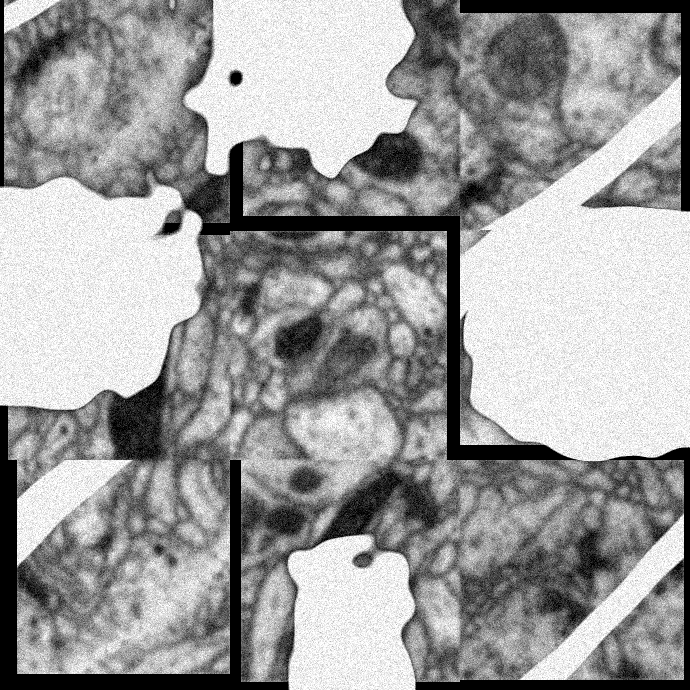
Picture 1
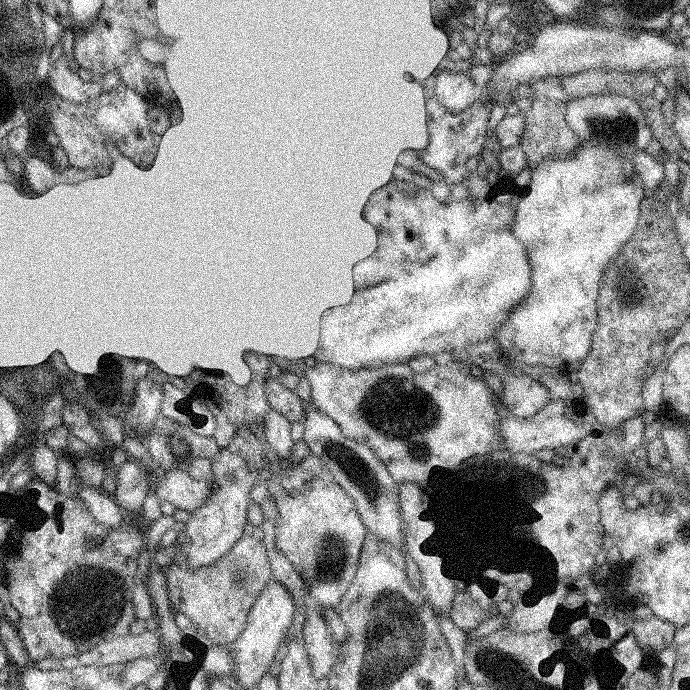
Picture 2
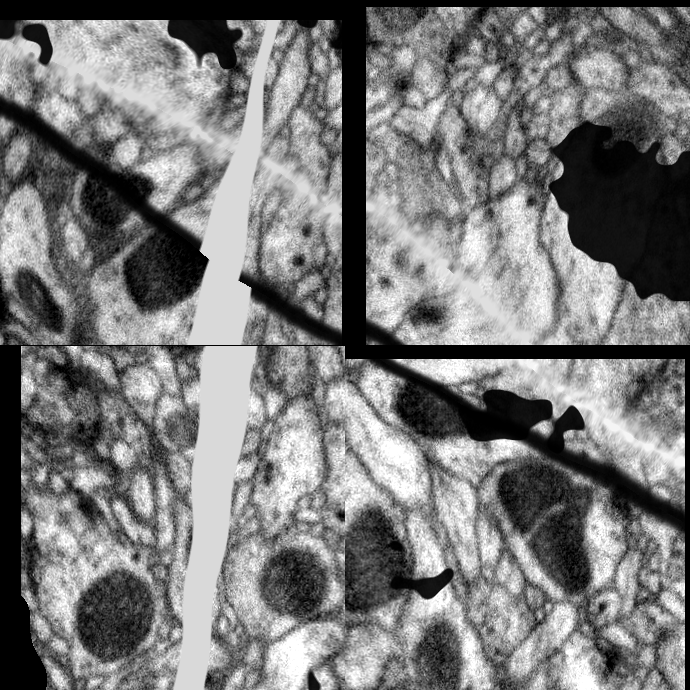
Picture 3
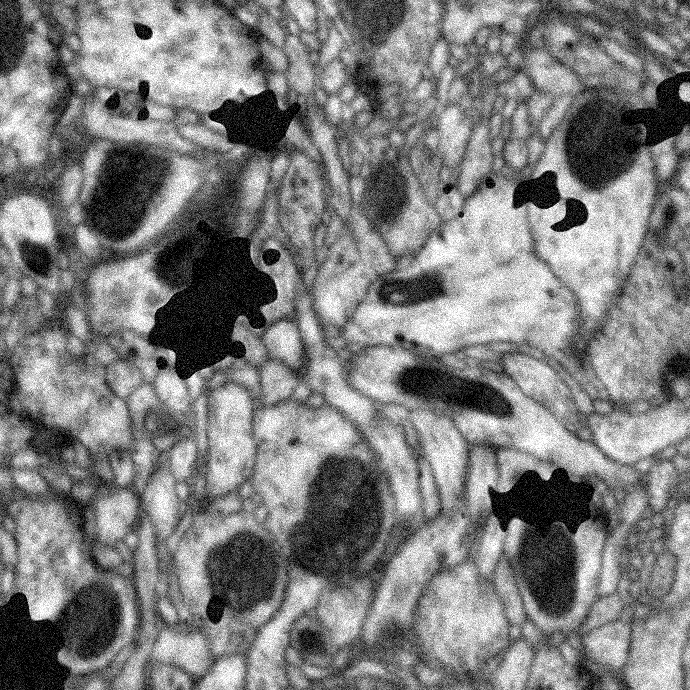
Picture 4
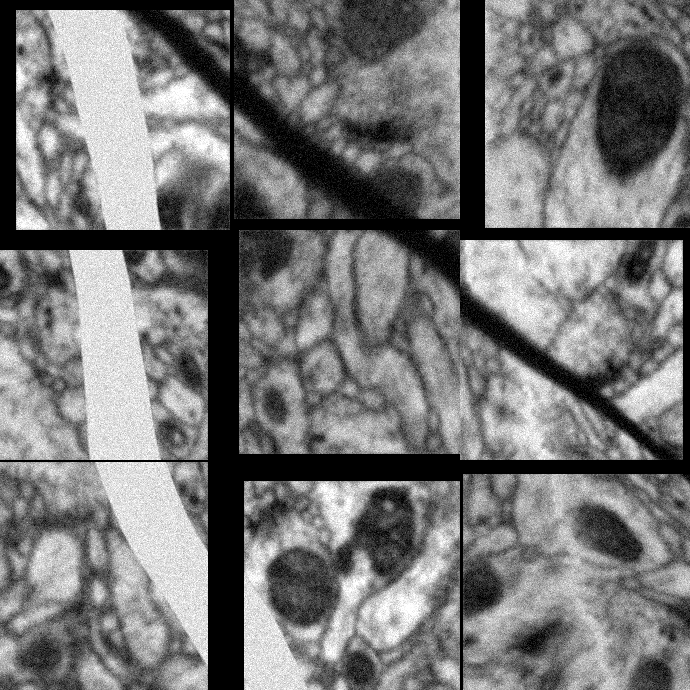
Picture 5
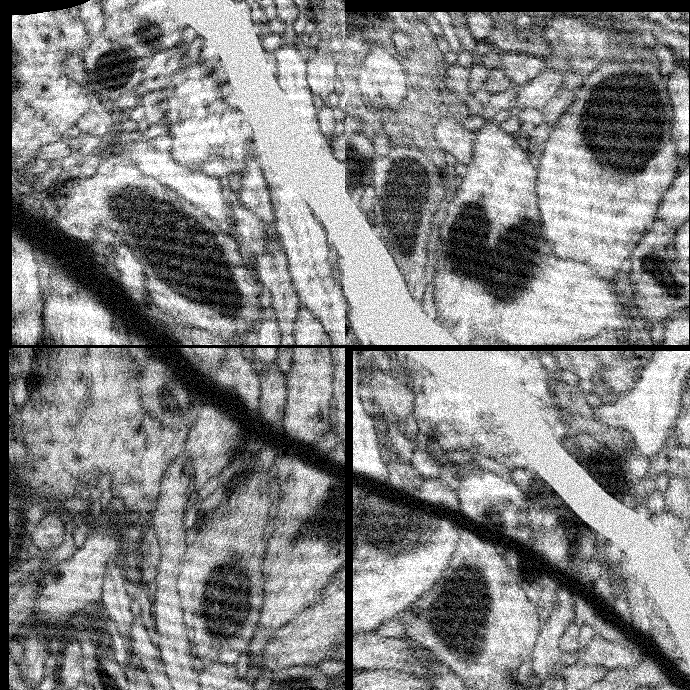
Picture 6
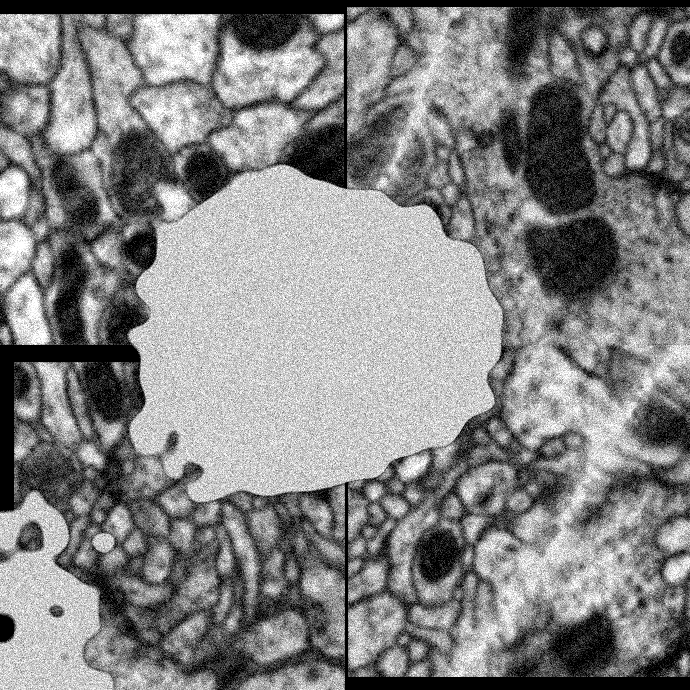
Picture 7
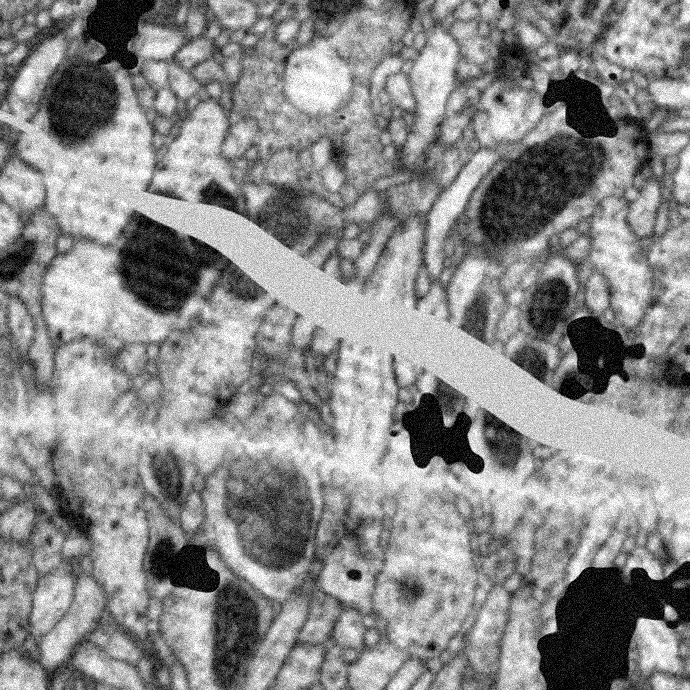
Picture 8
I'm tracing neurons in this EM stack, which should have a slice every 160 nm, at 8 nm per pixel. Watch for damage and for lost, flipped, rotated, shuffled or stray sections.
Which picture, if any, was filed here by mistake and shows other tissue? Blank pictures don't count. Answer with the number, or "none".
7

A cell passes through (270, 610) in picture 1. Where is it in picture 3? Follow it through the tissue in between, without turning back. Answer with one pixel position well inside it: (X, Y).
(456, 503)

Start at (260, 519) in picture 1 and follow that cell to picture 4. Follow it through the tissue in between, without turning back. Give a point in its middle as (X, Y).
(557, 545)

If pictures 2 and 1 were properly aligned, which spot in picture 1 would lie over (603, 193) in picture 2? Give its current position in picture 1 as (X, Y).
(309, 406)

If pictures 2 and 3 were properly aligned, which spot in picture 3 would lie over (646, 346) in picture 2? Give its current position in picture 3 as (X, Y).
(629, 382)

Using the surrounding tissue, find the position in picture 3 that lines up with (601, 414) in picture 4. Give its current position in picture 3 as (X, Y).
(581, 441)

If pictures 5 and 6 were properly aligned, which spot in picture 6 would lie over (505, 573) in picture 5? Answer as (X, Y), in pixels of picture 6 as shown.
(483, 586)

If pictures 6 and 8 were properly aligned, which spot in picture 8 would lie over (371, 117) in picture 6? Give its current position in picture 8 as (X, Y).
(331, 106)

